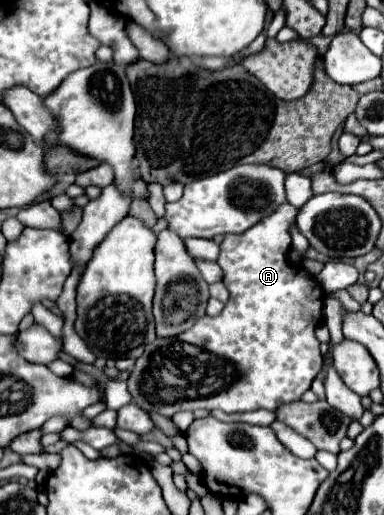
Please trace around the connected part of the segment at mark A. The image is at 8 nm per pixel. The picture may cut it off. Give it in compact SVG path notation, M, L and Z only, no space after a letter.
M282 203L274 213L258 221L242 235L226 235L220 247L218 265L224 271L224 285L230 291L230 301L216 317L196 321L196 325L176 337L156 339L148 343L142 357L130 371L128 391L132 401L146 413L172 417L178 411L222 409L226 413L242 413L268 409L298 401L322 369L320 343L314 337L316 325L322 321L322 289L304 269L296 269L286 261L286 251L292 245L290 225L296 221L296 207Z

